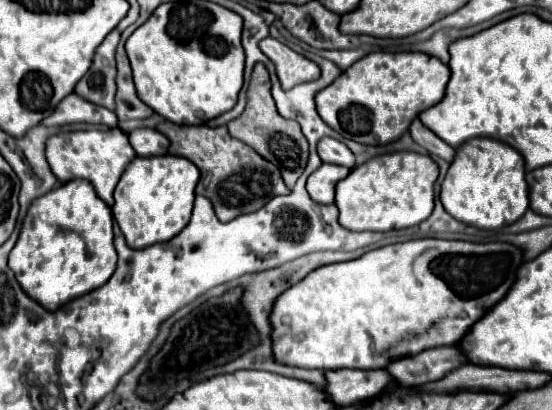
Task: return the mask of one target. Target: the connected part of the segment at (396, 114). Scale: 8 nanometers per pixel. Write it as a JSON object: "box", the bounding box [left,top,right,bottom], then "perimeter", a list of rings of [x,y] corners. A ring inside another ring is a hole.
{"box":[316,52,450,146],"perimeter":[[[374,52],[344,70],[330,86],[316,94],[320,118],[348,140],[376,146],[398,140],[418,114],[444,98],[450,68],[422,52]]]}

